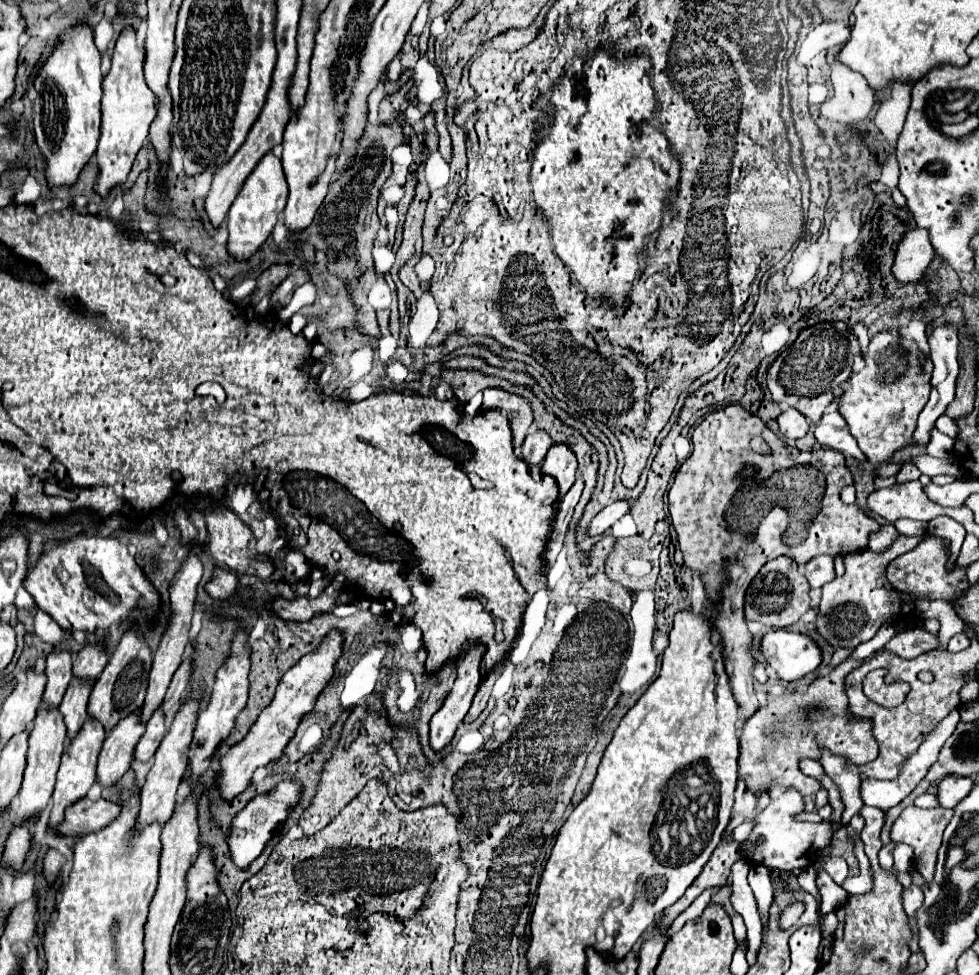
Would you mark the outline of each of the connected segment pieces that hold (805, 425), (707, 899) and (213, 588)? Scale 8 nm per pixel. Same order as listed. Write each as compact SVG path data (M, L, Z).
M786 409L778 417L778 425L780 425L780 433L786 439L800 439L810 429L810 421L798 409Z
M707 889L701 893L693 903L672 922L665 936L672 936L678 932L687 921L698 918L709 905L715 893L716 890L714 889Z
M214 567L212 577L210 577L210 581L206 583L204 589L206 589L210 599L226 601L226 599L230 599L230 597L234 597L238 593L240 581L238 581L238 577L234 573L230 573L230 571L222 569L222 567Z

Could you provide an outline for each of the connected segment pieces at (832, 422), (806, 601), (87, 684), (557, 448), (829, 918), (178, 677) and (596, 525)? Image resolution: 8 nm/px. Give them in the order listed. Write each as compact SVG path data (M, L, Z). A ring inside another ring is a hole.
M832 403L828 407L828 411L820 419L820 425L816 427L814 435L816 435L818 443L824 447L830 447L830 449L840 451L844 455L852 455L861 463L867 461L866 456L858 449L856 439L850 435L844 417L840 417L836 403Z
M772 559L754 577L746 593L746 619L782 629L794 625L810 609L810 585L792 559Z
M72 679L66 693L64 693L64 701L60 705L60 713L64 717L66 729L68 729L68 739L74 739L82 725L86 723L88 715L86 715L86 703L88 703L88 693L92 689L94 681L80 681L80 679Z
M554 443L548 449L548 455L540 467L540 473L552 475L558 481L558 487L560 487L558 501L562 501L562 495L572 487L576 467L578 467L576 453L572 451L572 447L568 443Z
M830 912L825 917L823 917L821 924L823 928L822 938L825 939L833 937L834 932L838 926L838 919L835 912Z
M190 659L182 661L182 665L180 665L178 671L174 673L172 683L170 683L168 691L166 691L166 697L164 697L164 701L162 701L162 707L160 707L160 709L164 711L164 715L166 715L168 711L172 711L172 707L182 699L184 689L186 689L186 683L188 683L188 677L190 677L190 671L192 671Z
M620 499L608 507L604 507L590 523L590 535L602 535L604 531L608 531L618 519L622 519L626 513L630 511L630 503Z

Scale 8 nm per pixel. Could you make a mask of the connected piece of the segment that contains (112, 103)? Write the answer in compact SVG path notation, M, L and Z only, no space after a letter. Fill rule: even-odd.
M124 27L124 31L116 39L116 47L112 53L112 65L108 75L104 77L104 97L102 97L102 135L98 141L96 157L100 167L100 179L96 183L96 191L106 197L106 193L124 183L130 167L134 163L136 153L144 145L148 137L148 129L156 119L156 95L146 85L144 79L144 49L136 43L134 27Z

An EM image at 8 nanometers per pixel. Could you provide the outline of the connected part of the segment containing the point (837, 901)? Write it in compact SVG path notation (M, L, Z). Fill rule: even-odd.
M814 865L816 871L818 871L818 879L816 879L816 885L818 885L818 891L822 895L822 913L828 913L828 911L836 911L848 897L850 893L846 889L842 889L840 885L836 885L818 865Z

